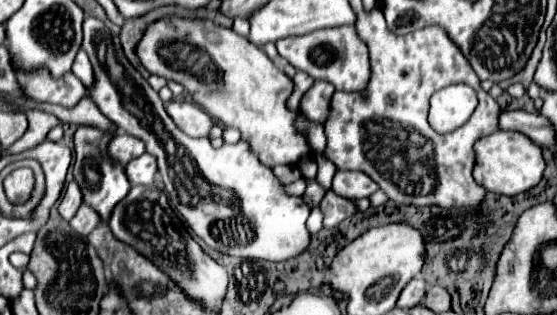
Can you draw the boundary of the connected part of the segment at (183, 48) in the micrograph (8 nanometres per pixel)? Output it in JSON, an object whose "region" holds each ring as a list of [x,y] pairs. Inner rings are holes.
{"region":[[[164,18],[160,22],[154,22],[146,30],[144,38],[138,44],[138,56],[150,74],[164,76],[166,80],[176,80],[178,84],[184,84],[184,88],[190,90],[194,102],[200,104],[210,116],[214,116],[224,126],[240,130],[242,140],[258,156],[260,164],[268,168],[274,168],[278,164],[296,166],[300,160],[312,156],[312,148],[306,134],[296,128],[296,120],[302,112],[288,108],[288,98],[294,90],[294,82],[272,64],[264,50],[256,48],[246,38],[238,36],[232,28],[216,26],[208,20]]]}

